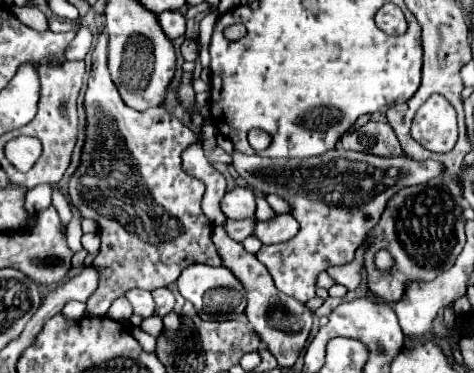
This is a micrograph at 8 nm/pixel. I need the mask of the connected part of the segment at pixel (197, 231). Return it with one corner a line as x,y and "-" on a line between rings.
100,31
92,47
92,71
88,77
88,89
84,93
86,111
86,139
82,147
82,161
68,181
68,201
80,211
82,217
94,219
100,227
102,249
94,259
98,269
98,289
86,301
90,315
104,315
116,297
122,297
130,289
158,289
168,287
178,279
182,269
192,263
220,265
214,243
210,241
212,225
206,221
200,201
204,195
204,183
186,175
180,167
180,153
192,145
198,135
174,117
166,109
148,109
138,113
124,105
116,85
108,73
108,35

